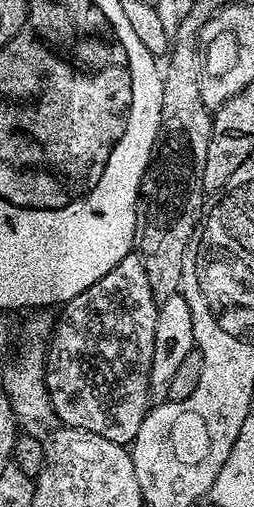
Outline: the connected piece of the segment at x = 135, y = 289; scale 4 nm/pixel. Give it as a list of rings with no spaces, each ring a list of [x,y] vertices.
[[[141,255],[126,256],[104,278],[97,280],[88,290],[76,294],[61,309],[48,341],[46,354],[46,385],[54,412],[68,426],[100,434],[108,442],[123,446],[133,445],[136,430],[144,422],[151,407],[150,371],[152,346],[156,346],[156,318],[159,301],[154,298],[148,284],[148,270],[144,270]]]

